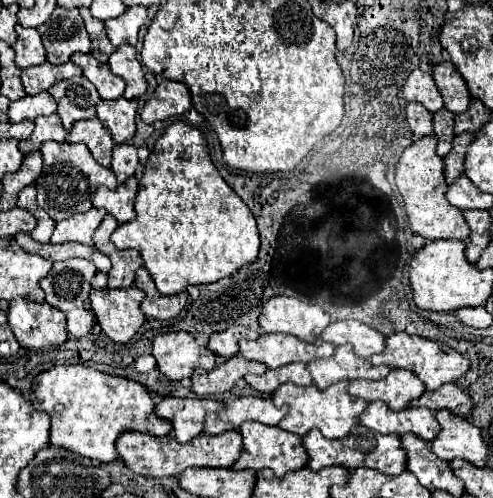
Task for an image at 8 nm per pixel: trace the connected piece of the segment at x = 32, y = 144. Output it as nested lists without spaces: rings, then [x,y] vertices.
[[[55,113],[49,115],[49,117],[37,117],[35,119],[35,131],[31,133],[29,139],[19,141],[19,149],[23,153],[39,151],[39,147],[41,147],[43,141],[53,139],[53,141],[59,141],[61,143],[61,141],[65,141],[65,137],[67,137],[67,131],[65,131],[61,119],[57,119]]]

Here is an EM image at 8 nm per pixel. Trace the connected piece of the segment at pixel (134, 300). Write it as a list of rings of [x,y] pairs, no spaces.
[[[137,287],[93,289],[89,299],[101,331],[115,343],[129,343],[145,321],[145,315],[139,309],[143,291]]]

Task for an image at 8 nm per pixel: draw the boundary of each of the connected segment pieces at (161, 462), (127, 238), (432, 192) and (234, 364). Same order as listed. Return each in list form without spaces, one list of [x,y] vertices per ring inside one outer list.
[[[125,431],[117,443],[117,453],[121,461],[137,475],[143,477],[175,477],[189,467],[231,467],[241,453],[239,431],[229,431],[221,435],[199,435],[189,443],[177,443],[173,437],[151,437],[137,431]]]
[[[177,121],[165,129],[155,141],[155,147],[147,159],[139,191],[135,199],[137,217],[125,225],[119,225],[111,235],[117,249],[137,249],[145,267],[149,269],[159,293],[175,295],[189,285],[205,285],[217,279],[233,275],[237,269],[253,263],[259,253],[257,223],[249,207],[241,197],[223,181],[219,171],[209,159],[207,143],[199,129]]]
[[[427,135],[413,141],[401,155],[395,165],[395,185],[405,203],[405,213],[409,219],[409,229],[423,239],[461,239],[469,237],[469,227],[463,219],[463,213],[457,207],[451,207],[445,199],[447,183],[443,175],[443,159],[435,153],[437,137]]]
[[[235,355],[227,361],[215,365],[213,371],[195,369],[191,375],[191,391],[199,397],[213,397],[219,393],[229,391],[237,379],[245,377],[247,373],[265,373],[267,367],[255,361],[247,361],[241,355]]]

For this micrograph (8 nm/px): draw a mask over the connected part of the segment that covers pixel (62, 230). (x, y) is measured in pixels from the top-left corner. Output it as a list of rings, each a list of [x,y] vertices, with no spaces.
[[[89,209],[85,213],[77,213],[65,221],[59,221],[51,235],[51,243],[75,241],[83,245],[93,245],[93,233],[105,215],[105,209]]]

